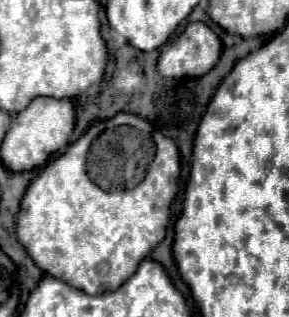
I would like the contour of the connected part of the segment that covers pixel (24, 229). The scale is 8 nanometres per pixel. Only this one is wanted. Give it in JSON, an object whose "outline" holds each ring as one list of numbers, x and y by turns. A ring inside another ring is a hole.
{"outline":[[117,113,113,119,91,125,87,133,81,135,81,139,69,145,69,149,59,159,51,161,31,181,21,201,21,211,17,215,17,237,21,245,27,249,27,253,33,257,33,261,45,273,69,283,71,287,87,295,101,295,105,291,119,289,123,281,127,281,135,273,137,265,165,239,171,215,170,207,178,191,178,147,175,147,173,165,159,165,155,157,157,145,151,135,155,133,153,127,145,125,145,121,135,121,135,125,127,125,127,119,141,117,133,113]]}

